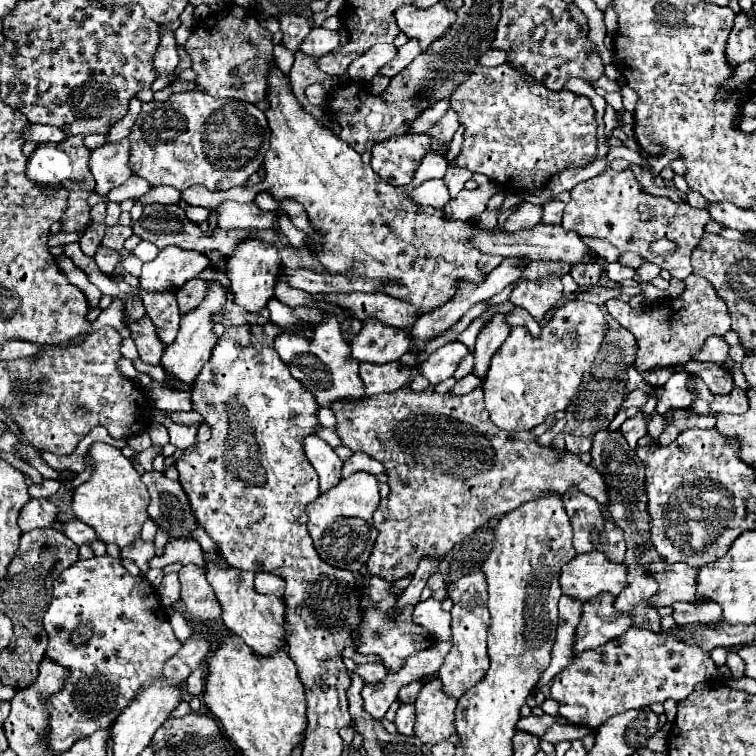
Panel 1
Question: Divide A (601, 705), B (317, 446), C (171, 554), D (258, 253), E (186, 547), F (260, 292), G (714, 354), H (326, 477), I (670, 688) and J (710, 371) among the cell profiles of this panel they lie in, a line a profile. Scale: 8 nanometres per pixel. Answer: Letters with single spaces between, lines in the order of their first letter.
A I
B H
C E
D F
G
J

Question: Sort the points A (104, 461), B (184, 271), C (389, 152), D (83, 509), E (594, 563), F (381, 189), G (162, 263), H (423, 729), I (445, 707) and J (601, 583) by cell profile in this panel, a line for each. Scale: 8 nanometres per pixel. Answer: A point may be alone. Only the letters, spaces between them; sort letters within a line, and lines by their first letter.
A D
B G
C
E J
F
H I

